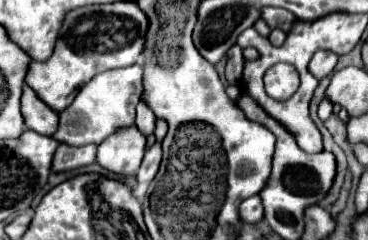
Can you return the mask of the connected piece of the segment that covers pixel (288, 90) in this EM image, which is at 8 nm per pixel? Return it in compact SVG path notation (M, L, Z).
M275 64L265 74L265 90L271 98L289 98L299 88L299 74L289 64Z

